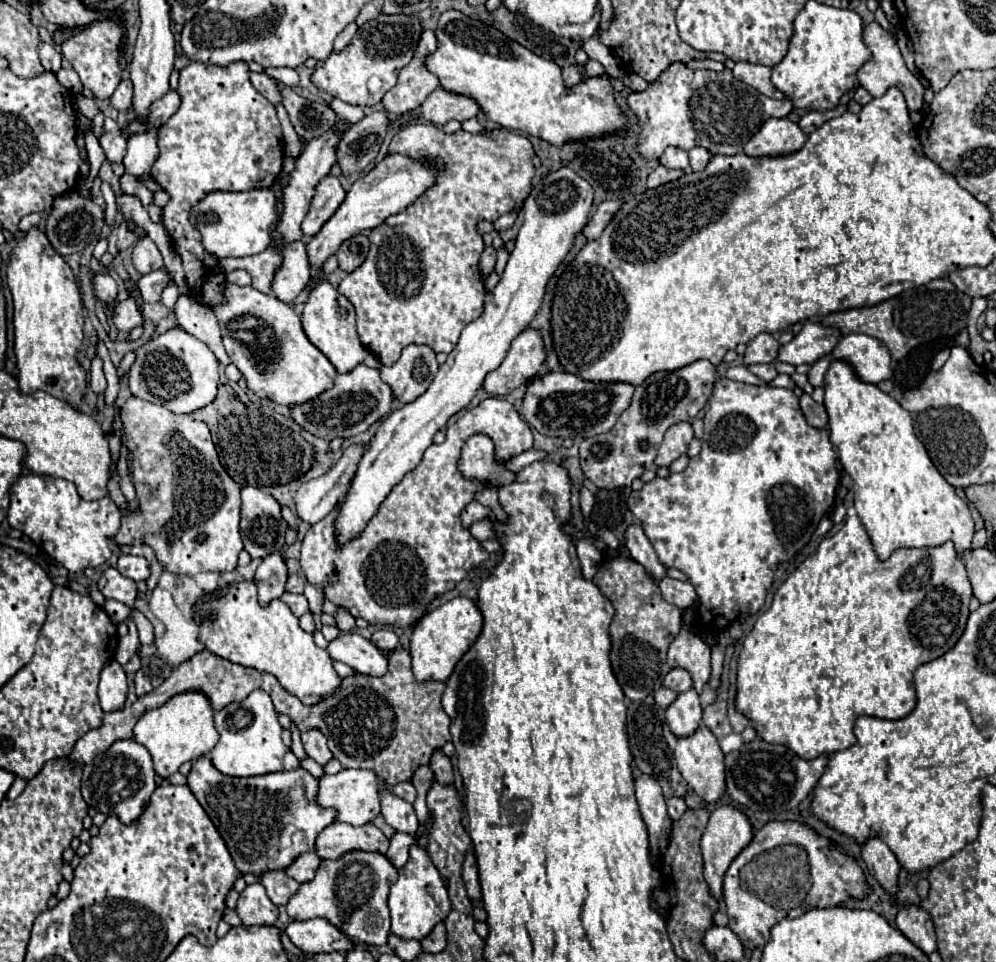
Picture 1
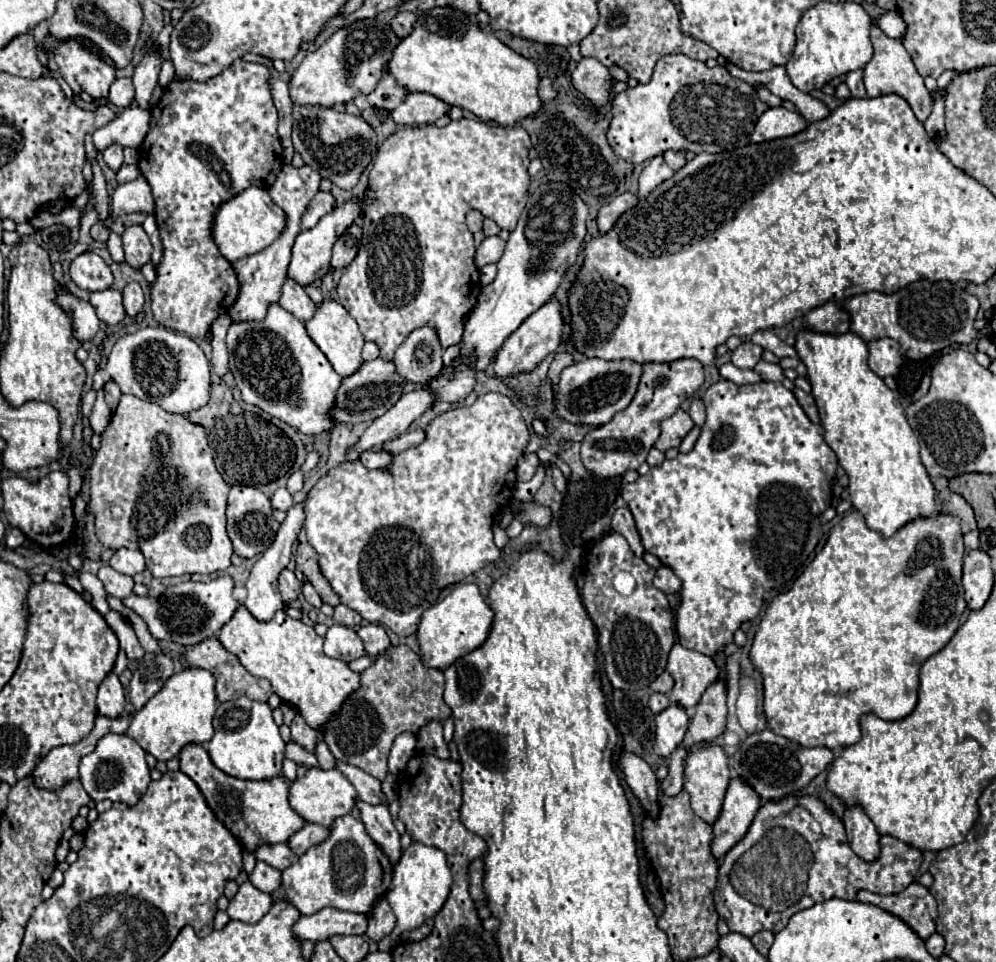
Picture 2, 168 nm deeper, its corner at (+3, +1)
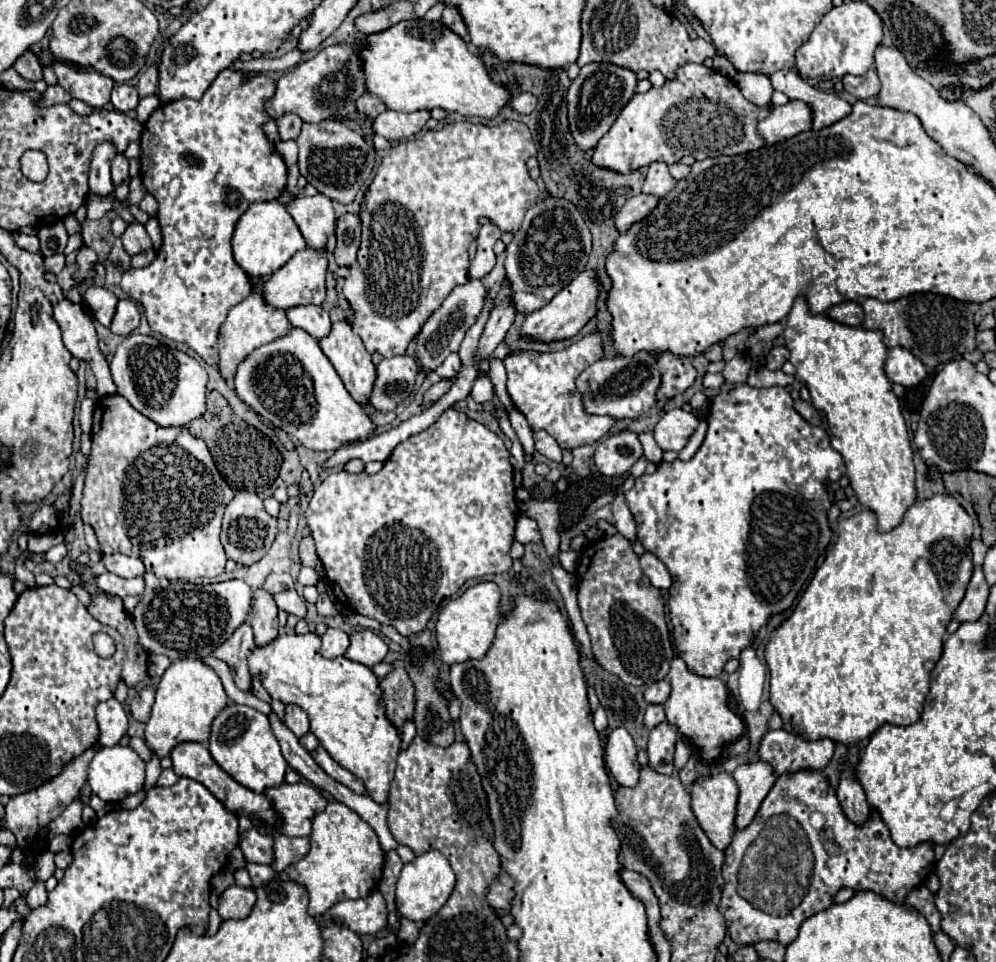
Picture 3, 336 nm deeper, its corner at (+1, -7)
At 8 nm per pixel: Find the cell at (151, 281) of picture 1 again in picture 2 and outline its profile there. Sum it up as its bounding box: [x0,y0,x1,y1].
[122,282,144,318]

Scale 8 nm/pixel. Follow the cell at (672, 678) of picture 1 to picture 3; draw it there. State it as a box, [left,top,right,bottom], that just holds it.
[644,680,670,704]

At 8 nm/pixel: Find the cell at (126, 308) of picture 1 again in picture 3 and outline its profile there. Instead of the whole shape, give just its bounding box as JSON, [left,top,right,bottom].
[84,286,118,326]

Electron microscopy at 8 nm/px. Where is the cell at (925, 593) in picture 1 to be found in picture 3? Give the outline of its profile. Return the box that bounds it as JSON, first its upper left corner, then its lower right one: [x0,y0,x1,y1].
[764,494,972,744]

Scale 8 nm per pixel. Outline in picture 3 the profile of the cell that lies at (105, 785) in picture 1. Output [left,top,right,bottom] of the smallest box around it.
[88,746,144,802]

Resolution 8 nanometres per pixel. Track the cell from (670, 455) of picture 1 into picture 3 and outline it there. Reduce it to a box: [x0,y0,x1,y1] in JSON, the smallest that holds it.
[654,408,698,452]

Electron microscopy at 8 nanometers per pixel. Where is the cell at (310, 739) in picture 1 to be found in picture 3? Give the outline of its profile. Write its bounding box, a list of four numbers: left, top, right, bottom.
[284,704,310,738]

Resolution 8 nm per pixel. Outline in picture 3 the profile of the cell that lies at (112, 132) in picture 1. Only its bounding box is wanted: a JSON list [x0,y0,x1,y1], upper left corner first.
[112,154,128,184]

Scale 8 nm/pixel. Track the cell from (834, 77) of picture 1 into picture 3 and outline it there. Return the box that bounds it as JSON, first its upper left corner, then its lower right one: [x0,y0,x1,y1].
[796,2,882,78]

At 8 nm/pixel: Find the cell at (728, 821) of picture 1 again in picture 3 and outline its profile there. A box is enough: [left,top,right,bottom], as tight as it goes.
[734,762,776,830]

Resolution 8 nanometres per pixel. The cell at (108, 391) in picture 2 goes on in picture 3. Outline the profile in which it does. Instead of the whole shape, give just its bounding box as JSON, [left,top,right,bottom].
[54,298,116,398]

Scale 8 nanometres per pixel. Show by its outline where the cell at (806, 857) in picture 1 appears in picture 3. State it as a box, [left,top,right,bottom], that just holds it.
[718,770,934,946]

